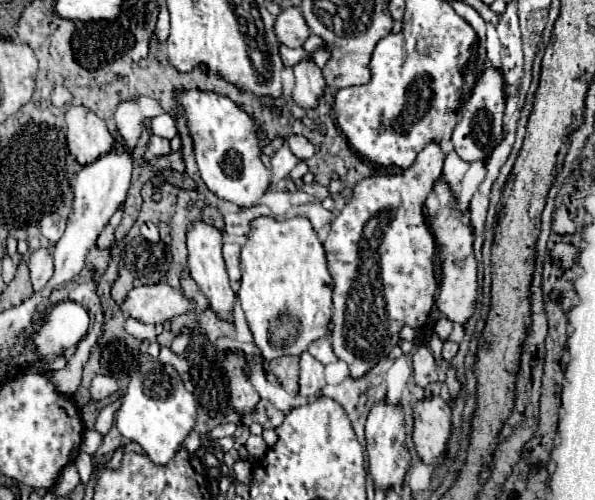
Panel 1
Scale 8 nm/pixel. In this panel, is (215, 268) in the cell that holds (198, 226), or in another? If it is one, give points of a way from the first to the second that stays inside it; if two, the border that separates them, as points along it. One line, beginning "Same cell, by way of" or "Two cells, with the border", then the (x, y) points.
Same cell, by way of (199, 252)

